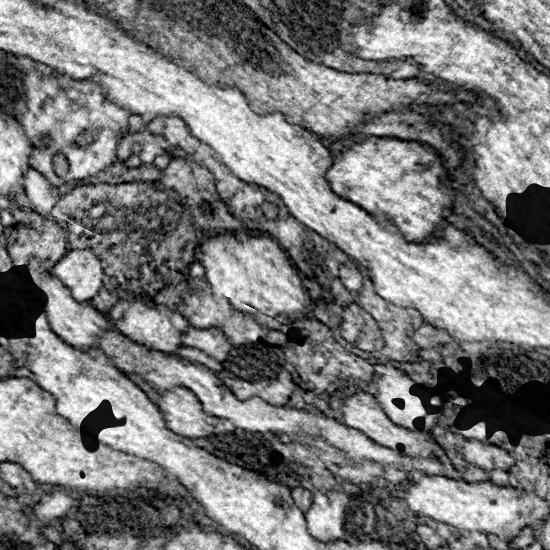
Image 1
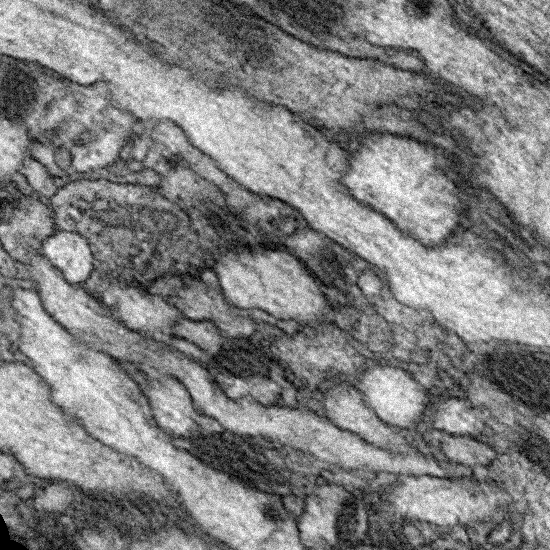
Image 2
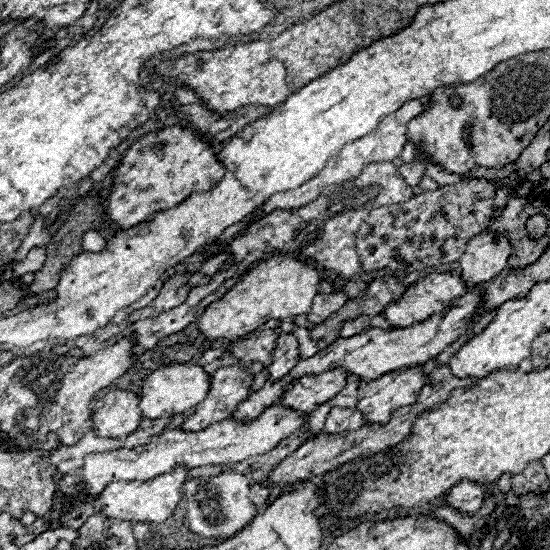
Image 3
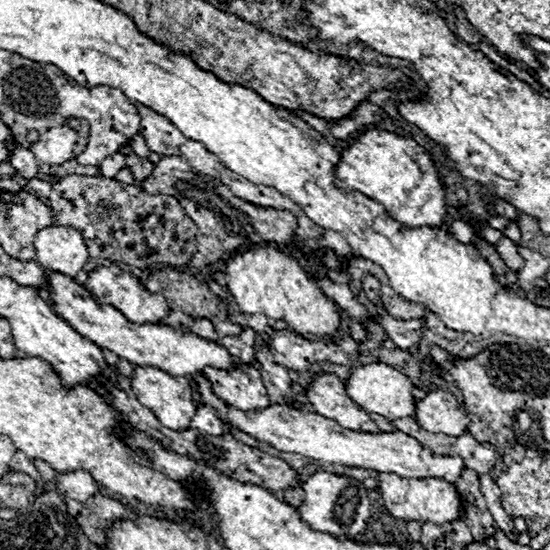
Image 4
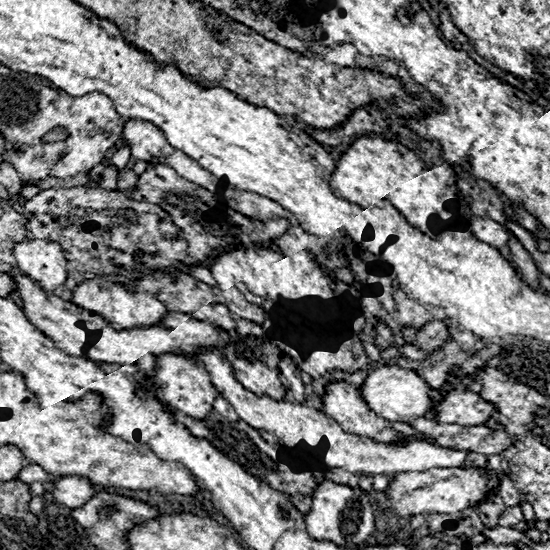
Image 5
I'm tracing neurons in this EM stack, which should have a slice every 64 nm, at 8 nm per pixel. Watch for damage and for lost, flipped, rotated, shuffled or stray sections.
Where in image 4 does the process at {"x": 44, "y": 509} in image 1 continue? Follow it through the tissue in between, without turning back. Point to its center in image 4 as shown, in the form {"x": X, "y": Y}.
{"x": 77, "y": 486}

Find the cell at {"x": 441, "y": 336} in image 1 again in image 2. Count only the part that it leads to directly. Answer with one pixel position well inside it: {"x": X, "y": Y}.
{"x": 430, "y": 338}

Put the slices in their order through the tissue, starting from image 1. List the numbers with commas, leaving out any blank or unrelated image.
1, 2, 5, 4, 3

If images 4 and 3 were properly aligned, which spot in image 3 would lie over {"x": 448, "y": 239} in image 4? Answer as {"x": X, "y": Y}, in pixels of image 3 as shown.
{"x": 97, "y": 246}

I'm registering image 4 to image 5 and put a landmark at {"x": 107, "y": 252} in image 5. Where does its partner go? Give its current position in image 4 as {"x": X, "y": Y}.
{"x": 126, "y": 241}

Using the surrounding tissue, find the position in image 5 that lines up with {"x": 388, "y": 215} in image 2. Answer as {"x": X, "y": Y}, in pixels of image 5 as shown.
{"x": 397, "y": 207}

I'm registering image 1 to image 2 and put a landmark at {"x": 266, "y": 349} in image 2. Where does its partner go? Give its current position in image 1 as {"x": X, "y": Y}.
{"x": 273, "y": 354}

